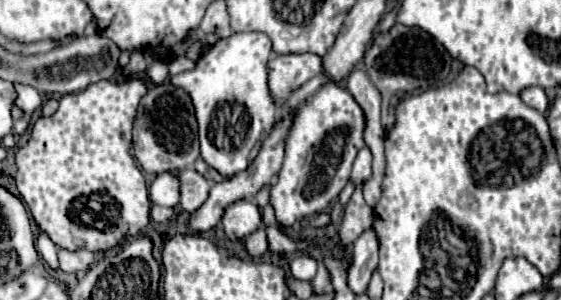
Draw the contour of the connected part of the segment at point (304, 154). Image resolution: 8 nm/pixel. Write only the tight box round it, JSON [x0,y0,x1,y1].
[269,83,365,227]

